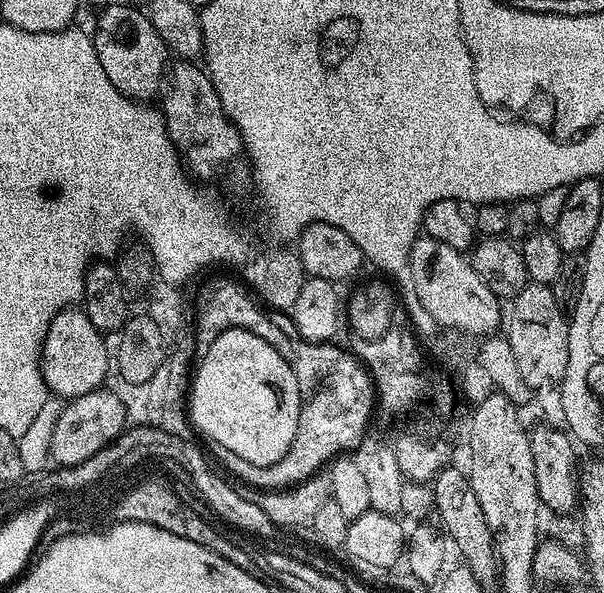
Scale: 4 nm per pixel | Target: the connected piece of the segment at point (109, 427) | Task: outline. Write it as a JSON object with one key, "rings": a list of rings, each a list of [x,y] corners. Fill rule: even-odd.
{"rings":[[[99,388],[90,394],[75,396],[65,403],[52,438],[54,456],[55,459],[58,458],[59,465],[80,465],[104,447],[109,447],[117,436],[124,432],[128,422],[126,406],[115,391],[106,389]]]}

